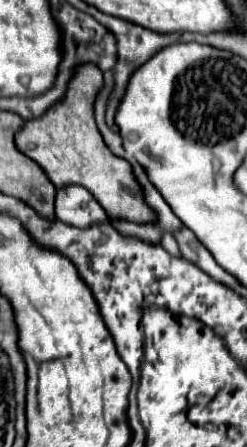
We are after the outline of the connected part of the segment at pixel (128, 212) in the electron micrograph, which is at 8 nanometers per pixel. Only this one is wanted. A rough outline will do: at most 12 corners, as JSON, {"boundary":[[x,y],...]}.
{"boundary":[[76,65],[62,101],[16,147],[56,187],[78,183],[108,217],[156,221],[92,105],[102,71]]}

